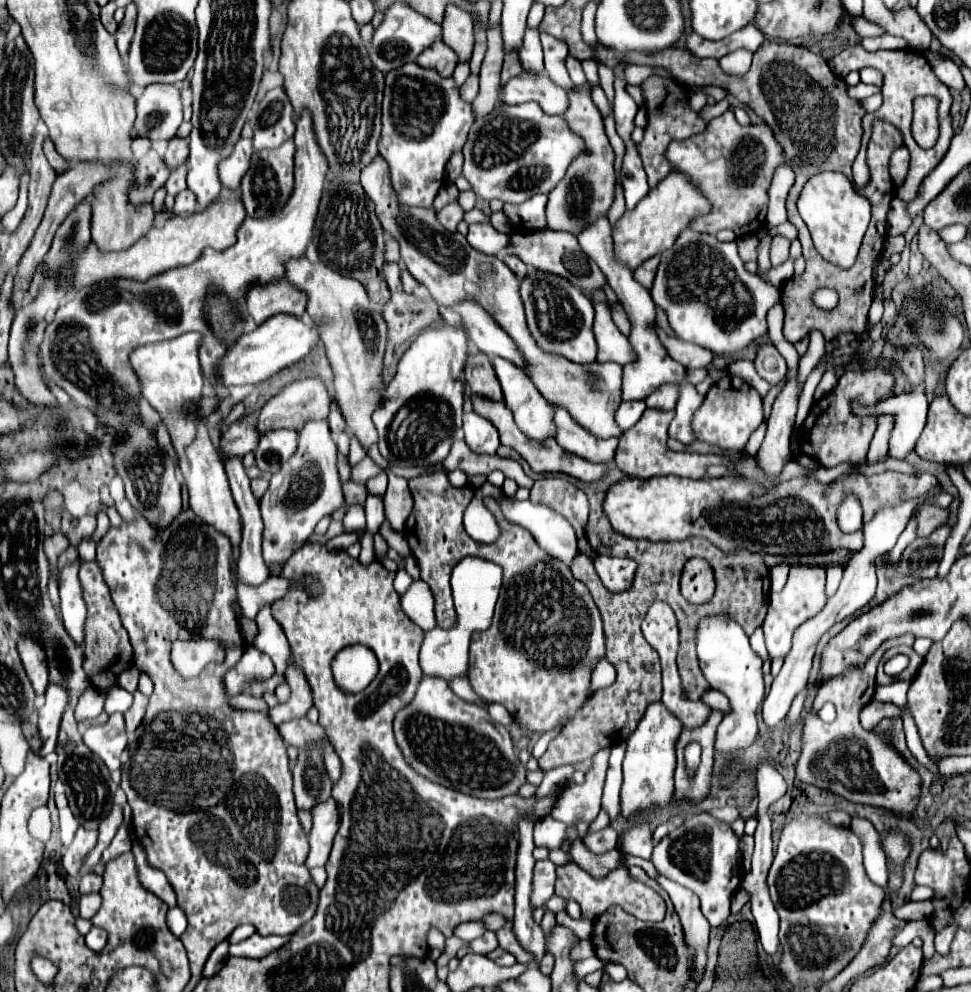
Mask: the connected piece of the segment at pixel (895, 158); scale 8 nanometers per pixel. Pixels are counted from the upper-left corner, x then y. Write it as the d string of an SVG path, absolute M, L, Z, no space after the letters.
M898 147L892 153L889 160L889 173L892 175L892 181L896 185L900 185L906 177L910 162L910 154L906 147Z

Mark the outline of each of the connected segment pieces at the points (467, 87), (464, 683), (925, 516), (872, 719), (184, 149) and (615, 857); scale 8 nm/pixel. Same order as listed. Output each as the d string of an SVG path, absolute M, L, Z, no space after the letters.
M468 77L466 83L460 87L460 93L464 101L474 101L474 97L478 95L478 77Z
M462 675L462 677L454 677L454 679L450 679L450 689L460 697L460 699L466 699L466 701L478 701L478 697L476 697L476 693L472 691L472 687L470 687L470 683L468 683L468 679Z
M926 505L918 515L916 535L928 537L936 529L940 529L944 523L948 523L948 509L942 509L942 507L936 507L936 505Z
M870 701L862 713L860 713L860 723L864 729L872 729L882 717L892 717L894 715L894 705L892 703L878 703L878 701Z
M170 139L168 141L168 149L164 153L164 163L168 165L168 169L176 169L180 165L184 165L188 159L188 141L186 139Z
M576 839L572 843L572 857L594 879L602 879L602 877L606 877L610 871L614 871L620 865L622 855L620 855L618 849L612 849L612 851L606 851L602 855L596 855L596 853L588 851L588 847L582 843L582 839Z

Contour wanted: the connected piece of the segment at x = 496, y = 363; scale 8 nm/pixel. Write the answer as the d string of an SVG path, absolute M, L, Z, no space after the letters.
M494 357L492 359L492 367L496 371L496 377L502 385L504 391L504 403L508 405L508 409L512 409L514 413L514 421L516 425L532 439L546 439L546 437L554 437L554 425L552 425L552 407L548 405L548 401L542 397L542 393L536 389L536 385L530 381L530 377L520 371L516 365L512 365L510 361L502 359L502 357Z

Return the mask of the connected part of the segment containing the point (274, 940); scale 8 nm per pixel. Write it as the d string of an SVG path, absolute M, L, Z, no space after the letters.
M254 933L252 937L240 941L240 943L234 943L230 945L230 955L238 955L238 957L266 957L268 953L272 953L274 949L280 949L284 947L286 943L290 941L290 935L286 937L280 937L280 935L258 935Z

